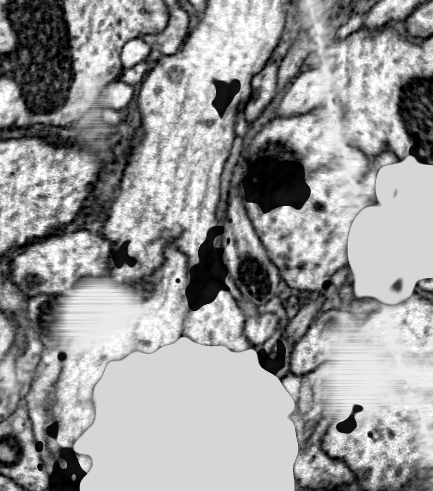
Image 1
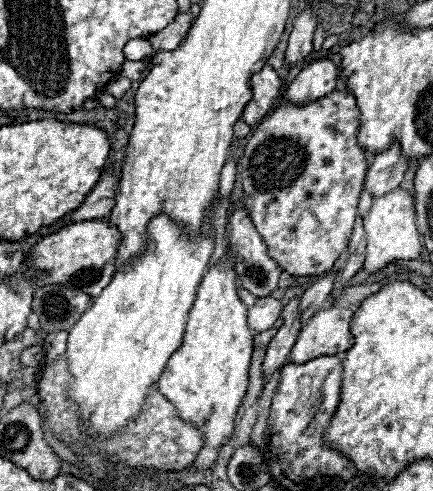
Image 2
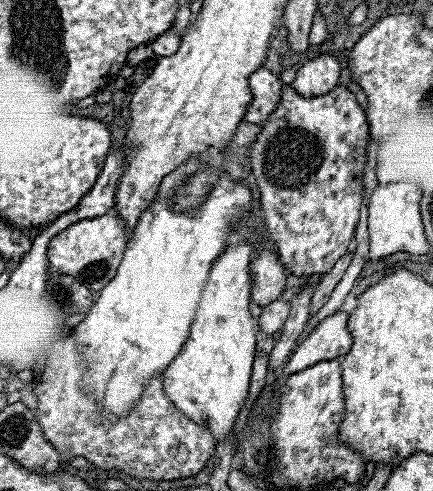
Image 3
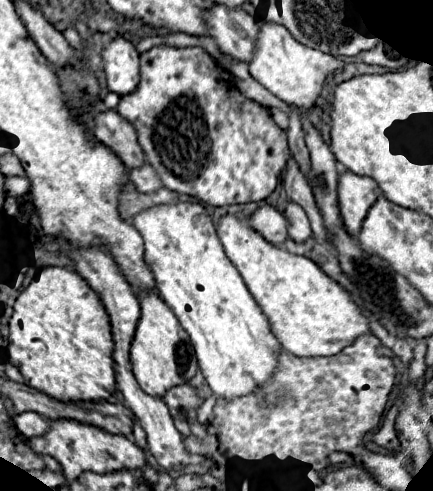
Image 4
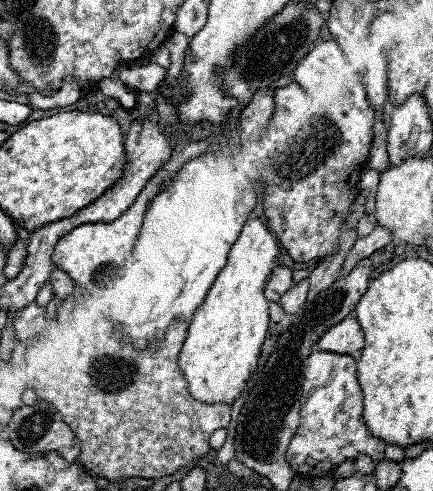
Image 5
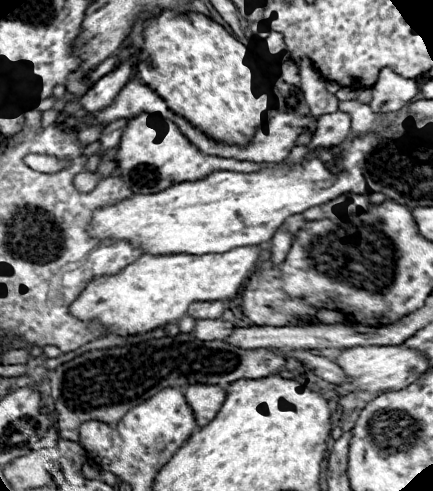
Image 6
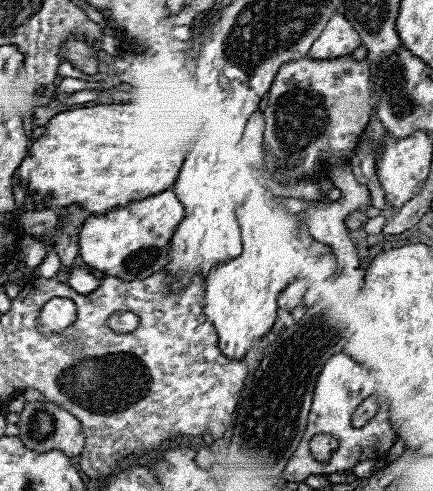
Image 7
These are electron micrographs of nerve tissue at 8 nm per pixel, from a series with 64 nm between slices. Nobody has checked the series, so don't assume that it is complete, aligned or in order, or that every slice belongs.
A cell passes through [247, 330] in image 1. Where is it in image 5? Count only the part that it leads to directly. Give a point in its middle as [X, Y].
[293, 301]

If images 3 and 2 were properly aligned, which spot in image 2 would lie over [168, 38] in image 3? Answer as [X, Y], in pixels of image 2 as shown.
[170, 37]

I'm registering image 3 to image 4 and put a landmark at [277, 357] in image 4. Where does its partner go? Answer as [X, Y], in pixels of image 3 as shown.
[158, 363]

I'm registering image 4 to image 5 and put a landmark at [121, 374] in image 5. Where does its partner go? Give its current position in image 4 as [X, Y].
[269, 397]

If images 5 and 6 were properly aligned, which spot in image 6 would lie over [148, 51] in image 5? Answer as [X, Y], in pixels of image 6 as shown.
[340, 83]

